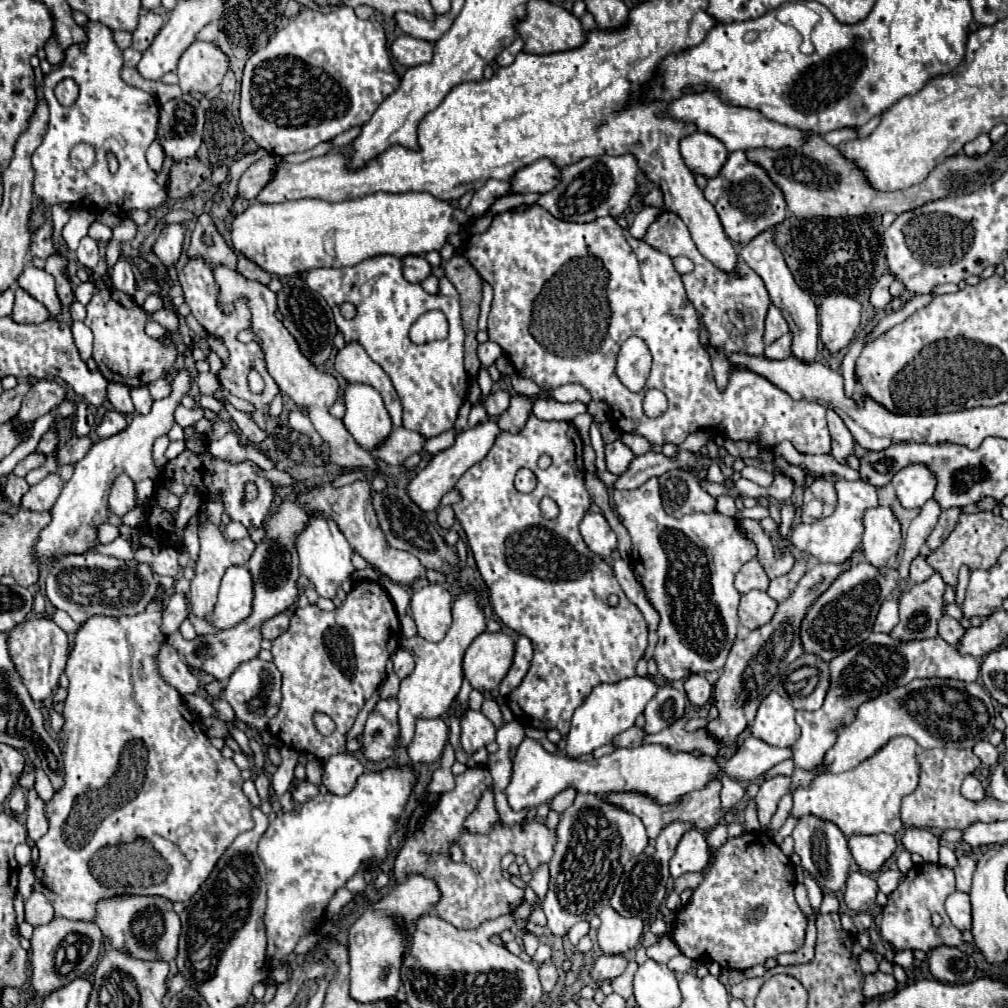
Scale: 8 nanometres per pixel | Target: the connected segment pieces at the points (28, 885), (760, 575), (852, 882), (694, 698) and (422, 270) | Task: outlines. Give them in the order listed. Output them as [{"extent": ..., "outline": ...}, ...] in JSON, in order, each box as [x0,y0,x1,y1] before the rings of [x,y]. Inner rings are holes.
[{"extent":[19,864,35,902],"outline":[[[31,864],[23,866],[21,868],[21,874],[19,874],[19,894],[23,896],[23,902],[27,902],[27,898],[31,896],[33,892],[33,884],[35,884],[35,870]]]},{"extent":[735,560,769,594],"outline":[[[749,560],[747,564],[743,564],[743,568],[739,570],[739,574],[735,576],[735,588],[741,594],[745,594],[745,592],[749,592],[753,588],[767,590],[767,586],[769,586],[769,578],[765,576],[761,564],[755,562],[755,560]]]},{"extent":[845,872,877,912],"outline":[[[851,872],[845,882],[845,904],[853,912],[865,912],[873,906],[877,894],[877,882],[865,872]]]},{"extent":[685,674,711,706],"outline":[[[693,674],[685,680],[685,692],[687,692],[687,698],[691,700],[691,704],[703,706],[711,698],[711,684],[701,674]]]},{"extent":[403,256,431,282],"outline":[[[403,256],[403,276],[409,282],[421,282],[431,274],[431,266],[423,256]]]}]

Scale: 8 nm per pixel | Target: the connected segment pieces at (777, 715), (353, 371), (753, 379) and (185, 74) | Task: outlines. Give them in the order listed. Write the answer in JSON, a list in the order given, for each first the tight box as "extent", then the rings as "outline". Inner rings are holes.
[{"extent":[751,692,799,746],"outline":[[[771,692],[759,704],[751,732],[755,738],[771,746],[793,746],[799,738],[799,726],[795,724],[795,708],[777,692]]]},{"extent":[335,342,401,426],"outline":[[[357,342],[345,344],[345,348],[341,348],[337,352],[335,370],[347,382],[361,382],[361,384],[373,386],[383,396],[385,408],[387,408],[393,424],[401,426],[401,402],[397,398],[397,392],[393,388],[389,376],[383,372],[383,368],[379,364],[375,364],[367,356],[367,352],[365,352],[365,348],[361,348],[361,344],[357,344]]]},{"extent":[465,204,831,454],"outline":[[[531,204],[527,210],[523,212],[501,212],[493,218],[491,226],[483,232],[483,234],[473,234],[465,246],[465,256],[467,260],[471,262],[471,266],[481,274],[483,280],[487,280],[491,286],[493,286],[493,304],[491,304],[491,312],[489,312],[489,326],[487,326],[487,332],[489,332],[489,340],[499,344],[505,352],[505,356],[511,360],[511,364],[515,366],[517,374],[523,376],[523,378],[529,378],[533,380],[541,390],[553,390],[557,386],[563,386],[567,382],[579,382],[583,384],[593,400],[603,400],[607,402],[609,408],[613,408],[611,412],[611,418],[615,424],[615,428],[619,432],[631,432],[631,434],[639,434],[639,436],[645,436],[647,440],[651,440],[653,444],[665,444],[665,442],[673,442],[673,444],[681,444],[691,432],[695,430],[705,430],[705,428],[717,428],[721,434],[727,434],[729,438],[733,440],[753,440],[757,434],[759,434],[759,442],[761,446],[765,448],[773,448],[777,446],[779,442],[783,440],[789,440],[799,452],[805,452],[805,454],[825,454],[829,452],[831,448],[831,438],[829,438],[829,430],[827,430],[827,422],[825,422],[825,408],[821,404],[815,404],[815,402],[807,402],[807,400],[793,400],[787,392],[779,390],[777,386],[773,386],[769,380],[765,380],[763,376],[757,376],[749,370],[741,370],[741,368],[735,368],[731,370],[729,374],[729,386],[725,392],[719,392],[717,386],[715,386],[715,380],[713,380],[713,372],[711,372],[711,360],[709,360],[709,354],[703,346],[699,346],[699,320],[698,313],[695,310],[691,302],[686,299],[687,295],[684,291],[681,276],[677,274],[677,270],[673,268],[673,262],[667,254],[661,254],[657,250],[653,250],[649,244],[645,244],[643,240],[635,240],[631,238],[628,229],[621,228],[615,218],[611,216],[605,216],[605,218],[597,218],[593,222],[587,222],[587,224],[575,224],[575,222],[565,222],[565,220],[557,220],[555,216],[551,216],[549,212],[545,212],[545,208],[541,208],[539,204]],[[629,336],[639,336],[647,342],[651,354],[653,354],[653,368],[651,368],[651,376],[647,380],[647,388],[659,388],[661,392],[665,392],[667,400],[669,400],[669,410],[659,416],[659,418],[647,418],[643,408],[641,408],[641,402],[643,402],[643,394],[645,390],[641,392],[629,392],[617,378],[615,374],[615,362],[617,362],[617,354],[619,354],[619,346],[623,340],[627,340]]]},{"extent":[177,42,229,92],"outline":[[[193,42],[177,66],[179,86],[183,92],[211,92],[229,70],[229,56],[211,42]]]}]

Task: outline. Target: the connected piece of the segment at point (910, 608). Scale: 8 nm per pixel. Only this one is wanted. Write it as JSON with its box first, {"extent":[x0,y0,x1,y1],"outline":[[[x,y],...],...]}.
{"extent":[889,574,945,640],"outline":[[[933,574],[929,580],[911,586],[909,592],[905,592],[899,598],[899,624],[893,628],[889,636],[895,640],[925,640],[925,638],[937,638],[937,622],[943,616],[943,592],[945,582],[939,574]]]}

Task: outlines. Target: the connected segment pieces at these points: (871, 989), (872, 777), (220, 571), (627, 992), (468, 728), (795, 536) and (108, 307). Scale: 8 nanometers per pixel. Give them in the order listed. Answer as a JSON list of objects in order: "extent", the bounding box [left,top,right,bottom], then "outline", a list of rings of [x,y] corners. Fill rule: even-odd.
[{"extent":[863,970,897,998],"outline":[[[879,970],[873,972],[873,974],[867,974],[865,980],[863,980],[863,994],[867,998],[889,994],[895,988],[897,988],[897,980],[891,974],[885,974],[885,972],[879,972]]]},{"extent":[791,736,919,836],"outline":[[[897,736],[881,748],[881,752],[875,752],[869,760],[863,760],[853,770],[841,772],[841,774],[819,774],[813,778],[809,788],[797,788],[793,798],[793,810],[791,814],[801,818],[805,814],[815,814],[823,820],[835,822],[845,836],[851,834],[897,834],[899,828],[903,828],[903,822],[899,818],[899,808],[903,796],[911,794],[919,784],[919,760],[917,760],[917,742],[907,736]]]},{"extent":[189,522,255,618],"outline":[[[203,522],[199,526],[199,540],[201,540],[201,550],[199,550],[199,560],[195,564],[195,578],[191,580],[189,600],[191,600],[193,614],[197,618],[205,618],[209,612],[213,612],[213,604],[217,602],[217,592],[219,592],[219,584],[221,584],[225,570],[229,566],[247,564],[255,550],[255,544],[251,538],[243,538],[243,540],[235,540],[235,542],[225,540],[221,530],[213,522]]]},{"extent":[611,960,637,998],"outline":[[[631,960],[629,966],[627,966],[627,970],[625,970],[621,976],[617,976],[617,978],[611,980],[611,988],[613,988],[613,992],[617,992],[617,994],[623,996],[623,998],[629,998],[629,996],[633,994],[633,986],[631,986],[631,982],[633,982],[633,974],[635,974],[635,970],[637,970],[637,962]]]},{"extent":[461,710,495,752],"outline":[[[467,710],[461,716],[461,746],[465,752],[475,752],[495,740],[495,726],[481,710]]]},{"extent":[791,480,877,562],"outline":[[[837,480],[835,482],[837,490],[837,508],[835,514],[815,520],[813,524],[797,524],[791,534],[791,544],[799,548],[803,554],[815,556],[819,562],[843,562],[851,556],[851,552],[861,544],[861,528],[863,528],[863,512],[871,506],[877,506],[877,488],[871,486],[869,482],[857,480]]]},{"extent":[85,276,179,388],"outline":[[[99,276],[93,282],[97,284],[97,292],[87,304],[85,324],[93,330],[95,336],[93,360],[97,362],[97,368],[105,376],[105,380],[133,388],[133,386],[149,386],[153,380],[167,378],[177,358],[177,346],[173,342],[173,334],[179,330],[179,314],[173,308],[161,308],[149,314],[145,308],[137,306],[133,296],[117,290],[113,286],[113,280],[107,276]],[[147,322],[161,324],[167,330],[165,338],[169,342],[147,336],[143,330]]]}]

